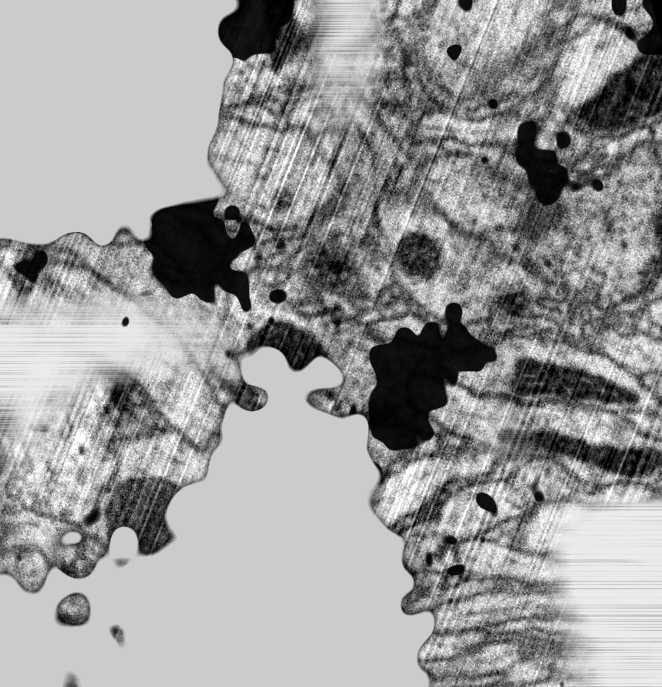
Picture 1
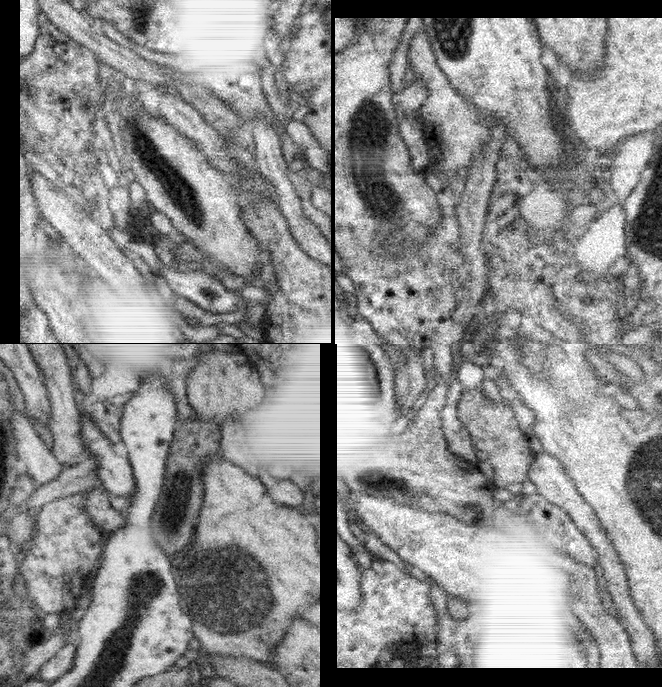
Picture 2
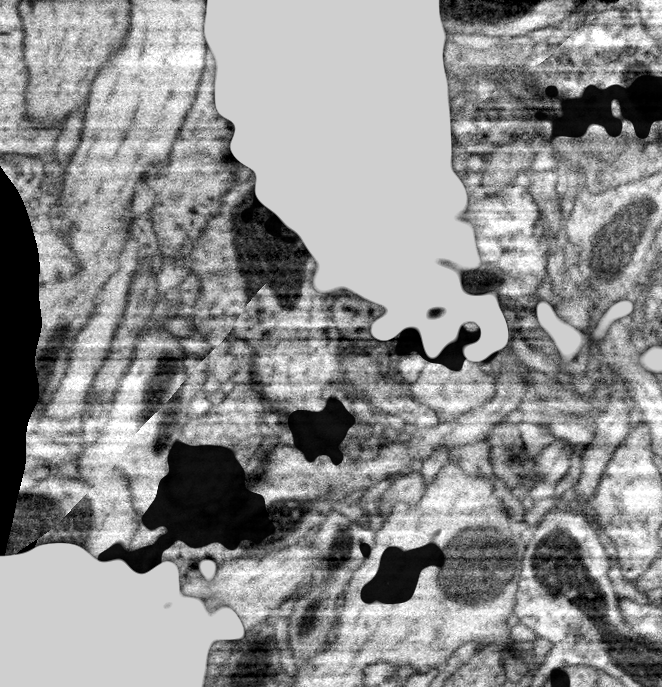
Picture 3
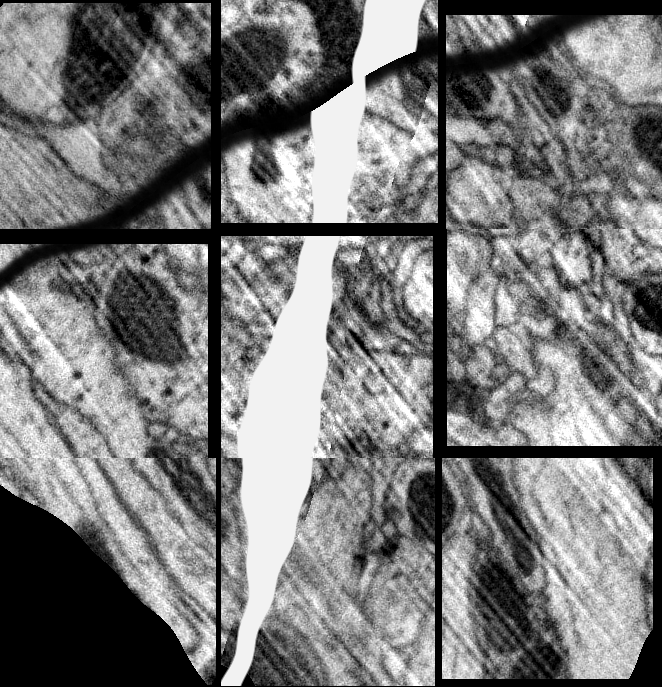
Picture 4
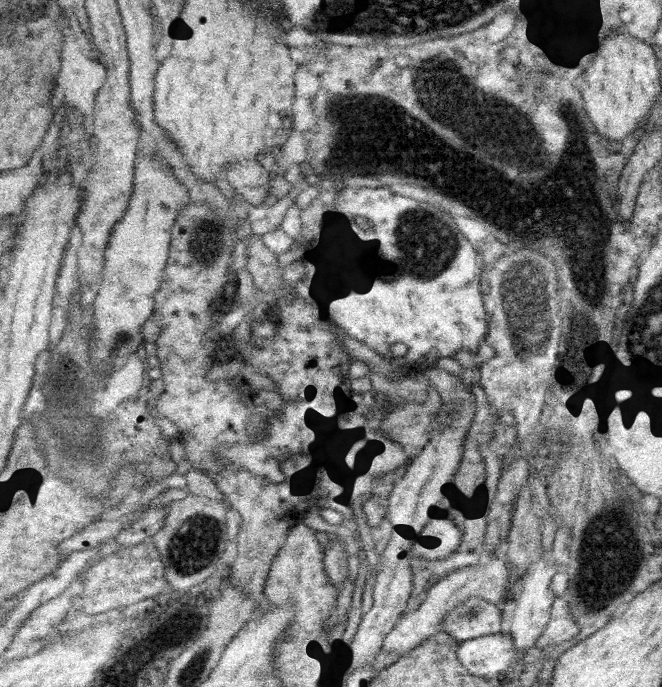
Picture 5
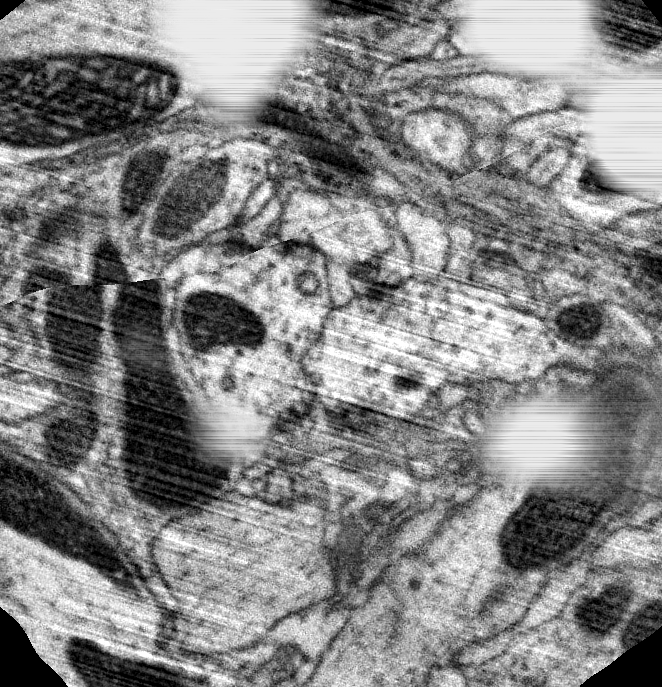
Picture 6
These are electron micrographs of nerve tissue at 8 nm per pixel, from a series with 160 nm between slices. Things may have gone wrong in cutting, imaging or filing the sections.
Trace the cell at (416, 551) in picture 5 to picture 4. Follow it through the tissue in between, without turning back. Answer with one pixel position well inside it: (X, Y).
(573, 261)

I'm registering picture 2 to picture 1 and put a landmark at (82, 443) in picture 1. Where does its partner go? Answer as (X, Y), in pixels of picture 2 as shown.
(341, 603)

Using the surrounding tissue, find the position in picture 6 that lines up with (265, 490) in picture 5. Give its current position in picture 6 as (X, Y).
(501, 299)

